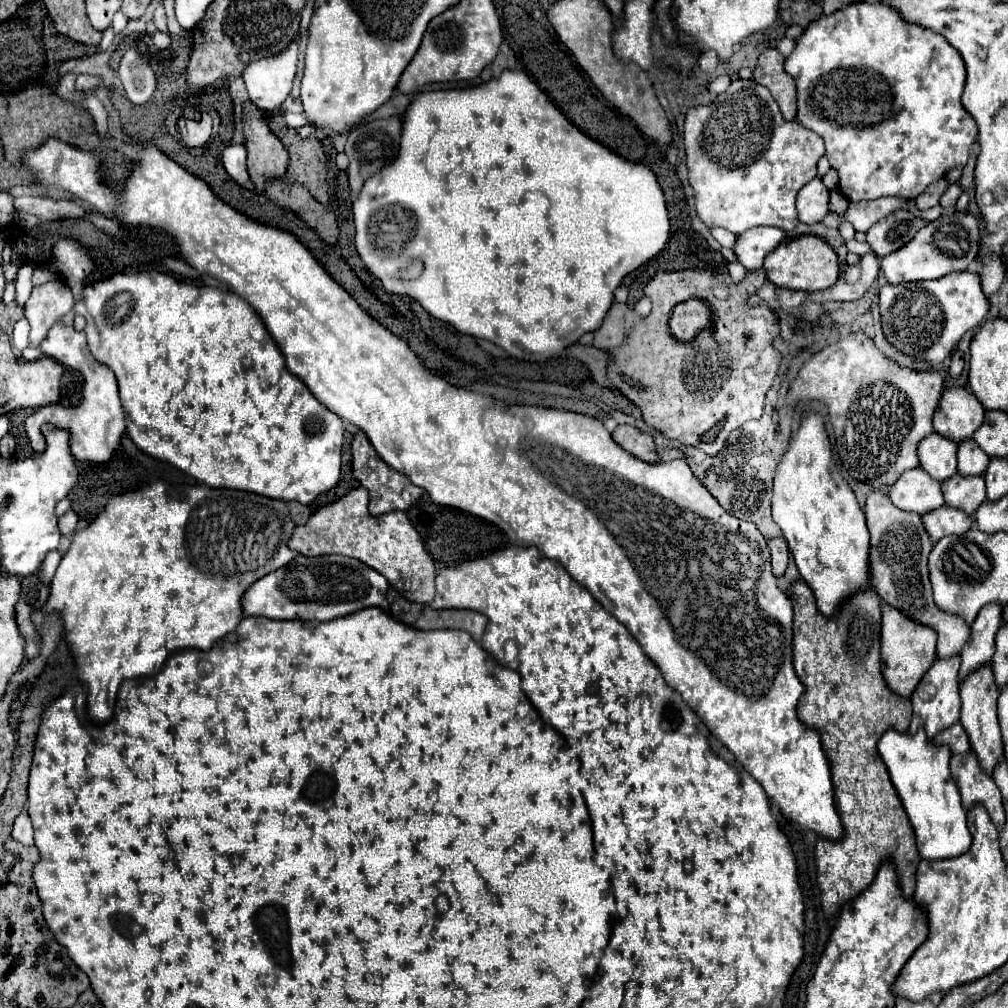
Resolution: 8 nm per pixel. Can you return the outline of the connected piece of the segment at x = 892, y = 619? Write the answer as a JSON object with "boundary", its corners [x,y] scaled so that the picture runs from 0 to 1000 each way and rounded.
{"boundary":[[[876,600],[876,616],[874,616],[874,656],[876,656],[876,672],[890,689],[902,691],[914,672],[924,662],[924,656],[930,652],[928,648],[930,628],[924,622],[912,620],[898,612],[894,606],[884,600]]]}

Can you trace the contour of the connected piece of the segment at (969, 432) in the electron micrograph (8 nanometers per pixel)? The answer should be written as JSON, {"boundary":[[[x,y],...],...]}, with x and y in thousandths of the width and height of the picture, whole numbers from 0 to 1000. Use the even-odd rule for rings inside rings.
{"boundary":[[[941,384],[932,396],[932,404],[926,410],[926,426],[951,439],[965,434],[969,424],[975,420],[977,406],[965,394],[961,384]]]}

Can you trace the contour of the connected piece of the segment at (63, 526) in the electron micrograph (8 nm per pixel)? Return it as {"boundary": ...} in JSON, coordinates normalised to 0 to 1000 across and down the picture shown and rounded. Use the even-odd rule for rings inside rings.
{"boundary":[[[66,507],[64,511],[59,513],[59,527],[63,531],[70,531],[74,527],[74,523],[76,523],[76,511],[74,511],[74,507]]]}

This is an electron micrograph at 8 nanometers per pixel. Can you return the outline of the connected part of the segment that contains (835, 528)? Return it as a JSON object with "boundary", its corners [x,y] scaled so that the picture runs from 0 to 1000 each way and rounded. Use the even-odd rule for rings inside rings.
{"boundary":[[[797,410],[793,428],[783,436],[767,475],[765,509],[781,535],[795,572],[807,584],[814,608],[828,612],[842,588],[862,582],[862,527],[858,511],[846,485],[828,461],[814,410]]]}

